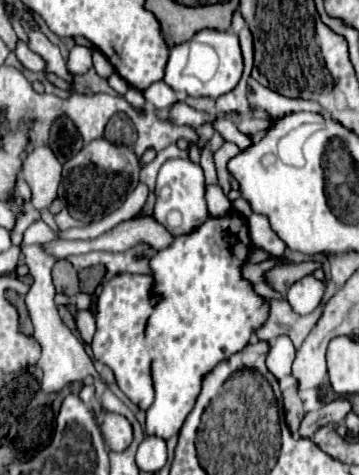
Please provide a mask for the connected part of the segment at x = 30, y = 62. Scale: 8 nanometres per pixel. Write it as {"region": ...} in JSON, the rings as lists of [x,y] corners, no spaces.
{"region":[[[18,40],[18,44],[16,44],[16,54],[18,54],[18,60],[20,60],[28,70],[32,70],[32,72],[42,72],[42,70],[46,70],[46,60],[44,60],[40,54],[32,52],[22,40]]]}

